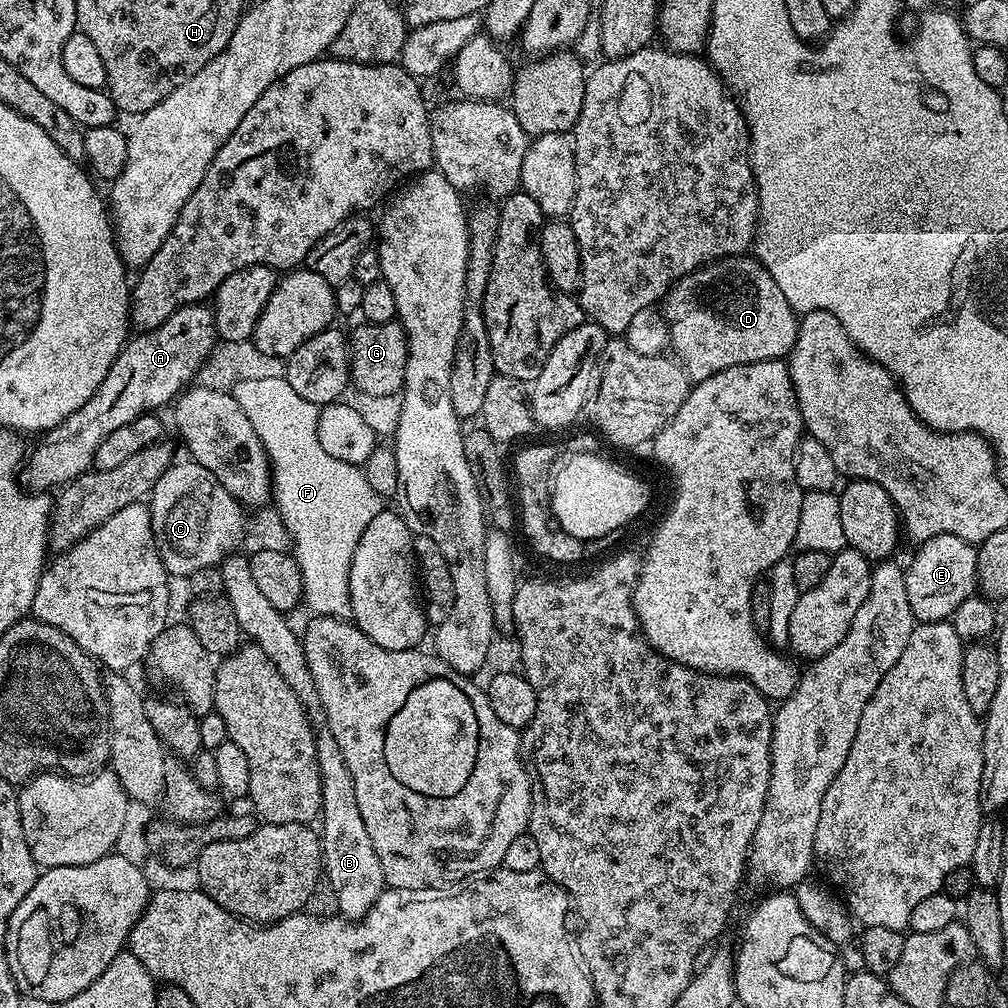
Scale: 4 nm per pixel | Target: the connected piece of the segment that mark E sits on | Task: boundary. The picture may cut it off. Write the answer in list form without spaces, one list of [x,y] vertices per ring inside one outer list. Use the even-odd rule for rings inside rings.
[[[938,534],[923,541],[917,548],[920,549],[913,554],[912,561],[904,568],[906,602],[910,602],[910,610],[915,614],[917,621],[948,620],[952,613],[958,610],[958,606],[962,606],[962,602],[966,602],[966,598],[970,598],[977,591],[977,549],[954,534]]]

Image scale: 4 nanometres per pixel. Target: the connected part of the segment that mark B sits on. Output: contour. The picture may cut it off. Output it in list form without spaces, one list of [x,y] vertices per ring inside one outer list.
[[[233,554],[227,556],[218,567],[222,574],[222,584],[224,586],[223,597],[230,602],[234,610],[234,618],[238,618],[238,626],[241,633],[251,643],[260,647],[262,654],[274,662],[278,674],[286,678],[286,686],[294,690],[298,702],[302,702],[308,719],[312,722],[312,727],[316,733],[316,757],[318,758],[318,770],[320,771],[320,781],[322,782],[322,802],[320,803],[320,814],[318,817],[318,835],[320,838],[320,855],[322,857],[322,876],[332,887],[332,896],[336,899],[339,915],[347,916],[350,920],[360,920],[372,909],[374,902],[386,890],[384,875],[382,874],[382,862],[378,862],[378,854],[374,850],[374,842],[370,842],[370,833],[366,830],[366,822],[362,822],[362,814],[358,810],[358,798],[354,798],[354,778],[350,778],[350,770],[346,767],[346,760],[342,758],[342,750],[338,750],[338,742],[334,742],[334,734],[330,734],[326,714],[322,710],[322,698],[318,698],[318,686],[314,686],[314,678],[310,674],[310,666],[306,662],[306,654],[301,637],[294,629],[288,625],[289,617],[280,612],[258,590],[254,582],[254,574],[250,574],[250,559],[247,555]]]

